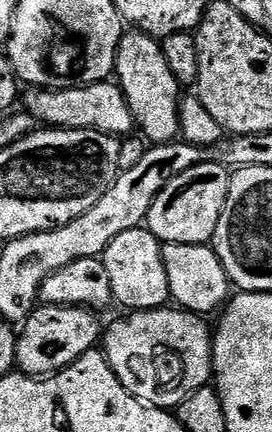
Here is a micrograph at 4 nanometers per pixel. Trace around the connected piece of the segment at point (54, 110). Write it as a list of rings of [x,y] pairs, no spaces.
[[[104,81],[102,83],[88,83],[86,85],[68,85],[62,89],[31,89],[26,92],[26,114],[32,115],[40,124],[51,129],[91,129],[104,131],[106,135],[127,137],[132,134],[135,127],[135,118],[129,109],[129,101],[120,89],[118,82]]]

